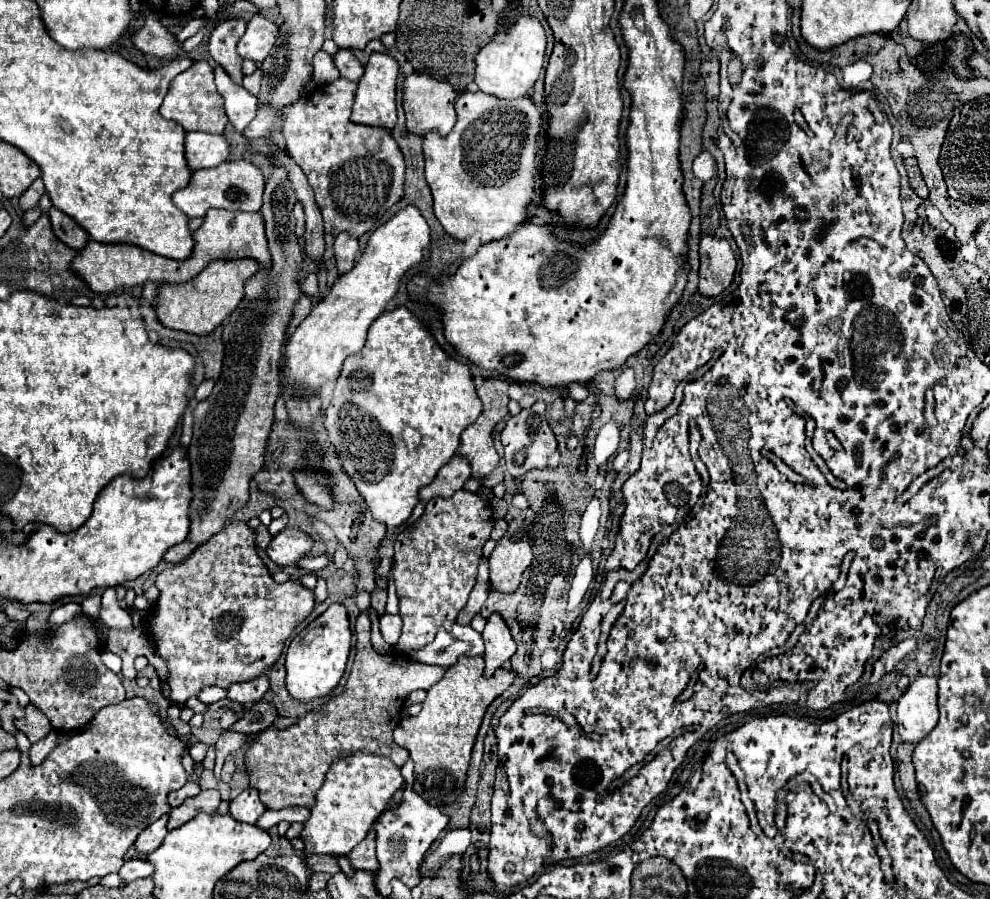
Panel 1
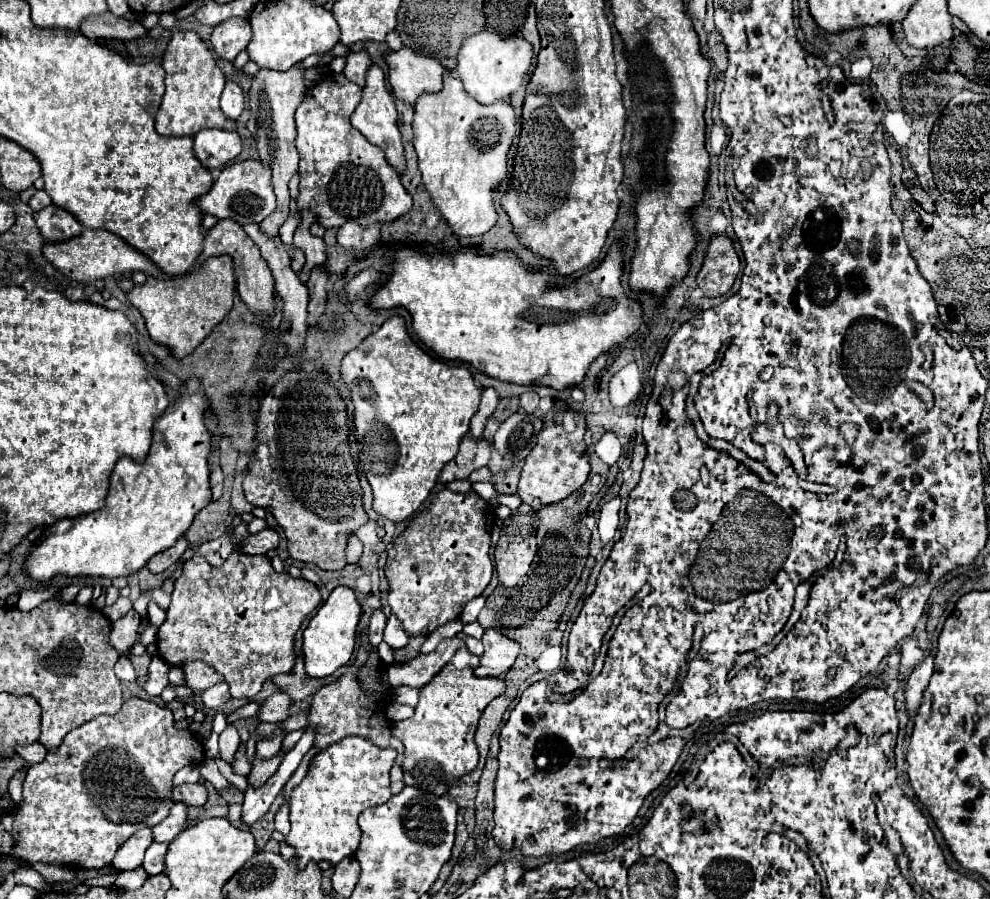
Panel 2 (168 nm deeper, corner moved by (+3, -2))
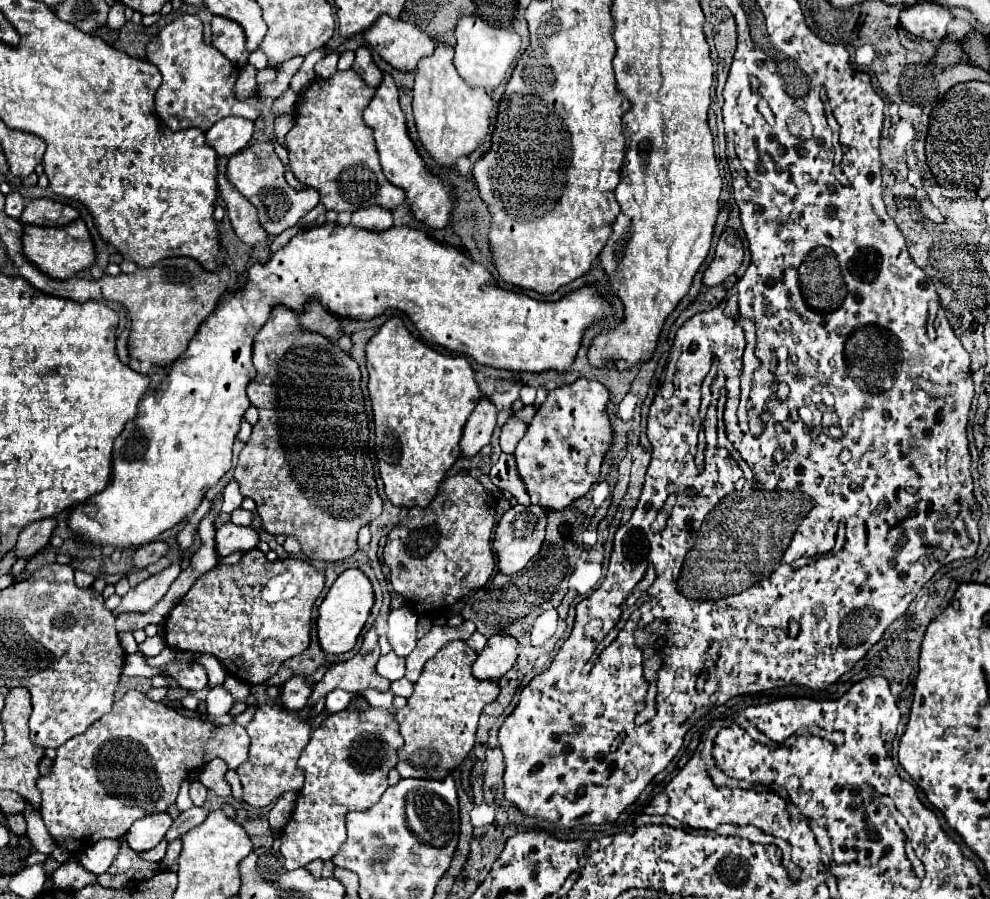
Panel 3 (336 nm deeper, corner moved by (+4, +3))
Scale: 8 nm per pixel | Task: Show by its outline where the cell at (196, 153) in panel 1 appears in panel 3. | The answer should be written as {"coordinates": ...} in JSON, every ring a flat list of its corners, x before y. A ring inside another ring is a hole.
{"coordinates":[[226,117,206,131,206,143,218,153,218,157,232,157,250,143,252,131,252,121,242,117]]}

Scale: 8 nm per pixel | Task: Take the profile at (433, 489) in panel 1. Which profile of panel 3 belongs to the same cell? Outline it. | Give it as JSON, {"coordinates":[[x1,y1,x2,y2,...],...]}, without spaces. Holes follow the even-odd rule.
{"coordinates":[[480,399,480,403,476,405,476,409,472,411,462,439,460,439,460,457,468,459,474,457,476,453,480,453,482,447,490,445,492,439,492,431,496,427,496,407,492,405,492,401,488,399]]}

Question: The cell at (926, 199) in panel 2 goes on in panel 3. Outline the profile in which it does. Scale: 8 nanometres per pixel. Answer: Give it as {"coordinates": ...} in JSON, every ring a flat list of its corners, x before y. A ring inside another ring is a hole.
{"coordinates":[[922,199,922,201,918,201,918,205,920,205,920,211,922,211,922,215,924,217,928,217,930,221,934,221,934,223,942,223,944,219,942,219,942,215,940,215,940,211,928,201,928,199]]}

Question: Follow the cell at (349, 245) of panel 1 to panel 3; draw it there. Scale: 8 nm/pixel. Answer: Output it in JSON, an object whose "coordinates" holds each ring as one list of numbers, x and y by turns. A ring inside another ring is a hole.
{"coordinates":[[374,205,368,209,360,209,352,213,352,221,354,227,362,227,362,229,374,229,374,231,382,231,382,229,390,229,392,227,392,215,390,211]]}

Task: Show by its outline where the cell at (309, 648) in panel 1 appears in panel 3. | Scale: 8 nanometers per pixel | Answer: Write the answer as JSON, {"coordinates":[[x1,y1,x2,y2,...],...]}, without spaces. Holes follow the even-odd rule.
{"coordinates":[[346,569,330,587,328,595,324,597,320,609,318,609,318,641,326,655,342,655,350,651,356,645,356,639,370,615,374,603,374,591,368,581,368,577,358,569]]}

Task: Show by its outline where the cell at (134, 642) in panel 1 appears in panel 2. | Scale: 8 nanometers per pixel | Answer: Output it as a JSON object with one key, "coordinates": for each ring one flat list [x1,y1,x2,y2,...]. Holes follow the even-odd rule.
{"coordinates":[[133,608,125,616,121,616,117,622,113,622,109,640,111,640,111,646,115,646,119,650,121,656,133,646,139,622,141,622,141,616]]}

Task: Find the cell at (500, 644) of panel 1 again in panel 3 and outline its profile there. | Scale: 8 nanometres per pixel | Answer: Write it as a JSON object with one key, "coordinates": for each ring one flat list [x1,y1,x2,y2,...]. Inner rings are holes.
{"coordinates":[[492,635,486,641,486,647,478,653,476,663,472,665,472,673,478,679,494,679,498,681,506,671,510,671,516,663,518,643,510,635]]}

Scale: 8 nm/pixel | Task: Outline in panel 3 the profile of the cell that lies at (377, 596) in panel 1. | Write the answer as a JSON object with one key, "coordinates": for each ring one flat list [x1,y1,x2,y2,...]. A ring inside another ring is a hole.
{"coordinates":[[370,627,368,633,364,635,364,643,362,643,358,655,344,663,338,663,336,667,332,665,326,671,324,679,314,685,312,695,308,699,308,707,314,707,320,699,324,699,334,689,344,689,348,693,358,693,358,691,366,691,366,689,376,689,382,693,388,691,390,681,376,673,378,657,380,657,378,633,374,627]]}

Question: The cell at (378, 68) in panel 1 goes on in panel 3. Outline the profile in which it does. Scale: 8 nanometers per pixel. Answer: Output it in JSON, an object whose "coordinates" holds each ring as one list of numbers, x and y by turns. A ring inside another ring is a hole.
{"coordinates":[[390,73,382,75,382,83,376,87,374,99,364,109,364,123,374,131,376,149,378,149,386,179,390,179,390,183,394,183,406,191,406,197,412,201,412,213,416,215,416,219,424,221,432,229,446,227,450,211,452,211,450,185,442,183,440,179,432,177,426,171,426,165,422,161,422,157,418,155,418,149,414,147,414,143,408,137,406,121,404,121,404,115,398,105,398,87]]}

